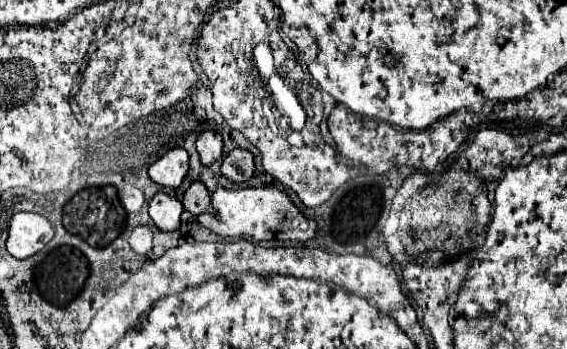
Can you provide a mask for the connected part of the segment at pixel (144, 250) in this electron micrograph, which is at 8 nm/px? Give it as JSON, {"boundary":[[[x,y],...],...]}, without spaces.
{"boundary":[[[137,226],[137,228],[131,232],[129,244],[131,244],[131,248],[133,248],[137,254],[141,254],[141,256],[149,254],[151,248],[153,248],[153,232],[151,232],[151,228],[147,228],[147,226]]]}

